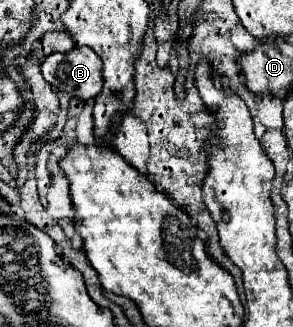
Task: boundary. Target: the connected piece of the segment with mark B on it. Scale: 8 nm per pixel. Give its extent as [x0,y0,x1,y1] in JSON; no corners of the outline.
[41,47,101,101]

